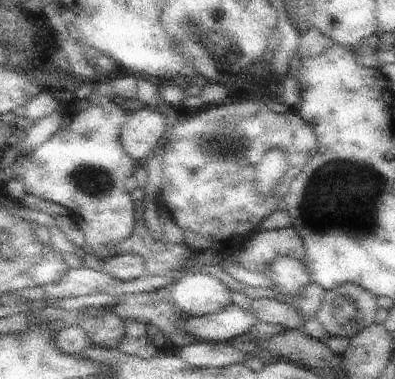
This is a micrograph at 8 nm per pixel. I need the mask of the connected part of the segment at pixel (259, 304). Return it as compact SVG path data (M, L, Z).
M275 298L253 299L251 309L260 321L278 323L288 330L294 329L296 323L302 321L296 307Z

